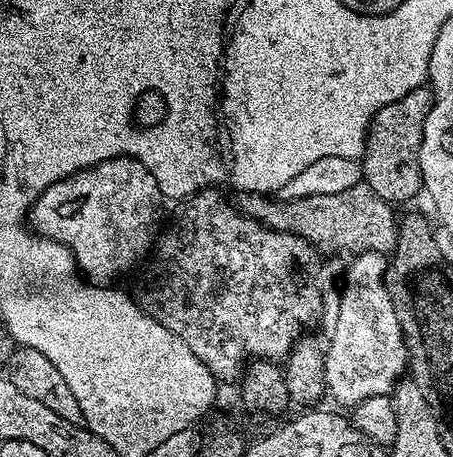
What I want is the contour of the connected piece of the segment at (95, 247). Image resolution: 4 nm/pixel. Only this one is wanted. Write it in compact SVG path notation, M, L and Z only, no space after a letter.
M108 157L102 163L46 187L46 191L42 191L40 198L32 204L30 225L40 236L49 237L68 248L74 255L77 270L90 284L106 287L144 252L147 254L153 248L152 224L160 217L160 204L162 198L158 183L140 161L132 157Z

